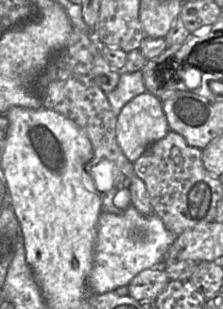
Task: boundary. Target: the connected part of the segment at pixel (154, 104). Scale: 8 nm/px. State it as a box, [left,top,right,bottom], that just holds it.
[117,92,169,163]

